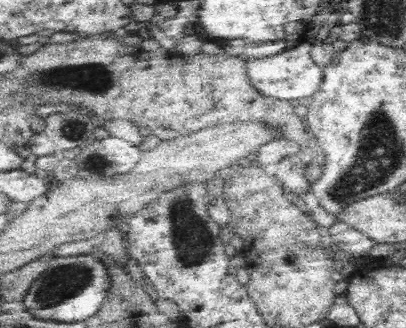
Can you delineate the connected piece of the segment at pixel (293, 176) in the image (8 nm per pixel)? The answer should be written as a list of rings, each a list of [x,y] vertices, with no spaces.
[[[297,153],[288,154],[278,160],[273,170],[287,190],[297,194],[301,192],[301,195],[309,190],[311,184],[305,178],[306,161],[303,155]]]

